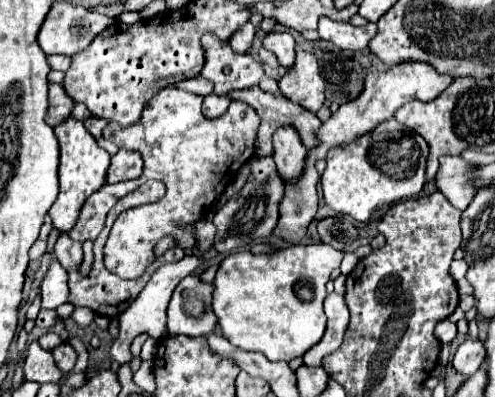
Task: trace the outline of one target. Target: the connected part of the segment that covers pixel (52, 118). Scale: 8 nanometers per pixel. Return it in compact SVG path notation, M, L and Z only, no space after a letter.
M51 83L49 85L49 111L45 117L47 125L51 125L51 127L59 125L59 121L65 121L67 117L71 117L71 111L73 111L71 97L65 95L61 85Z

